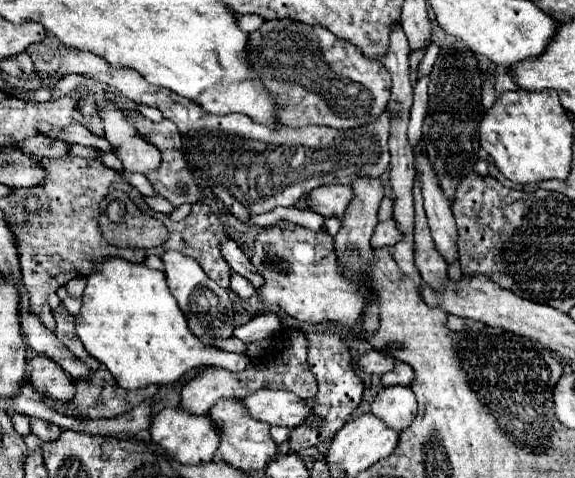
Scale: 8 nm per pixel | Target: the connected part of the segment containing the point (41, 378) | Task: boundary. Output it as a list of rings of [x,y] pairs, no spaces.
[[[35,355],[33,359],[29,359],[29,369],[33,389],[45,393],[53,401],[73,399],[73,379],[53,359],[45,355]]]

